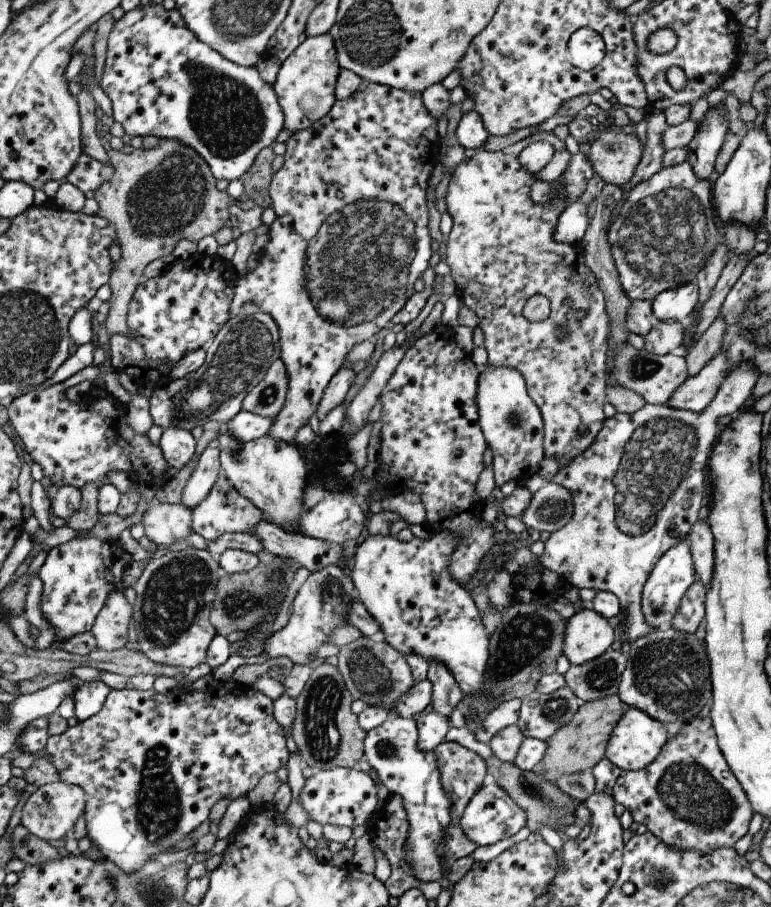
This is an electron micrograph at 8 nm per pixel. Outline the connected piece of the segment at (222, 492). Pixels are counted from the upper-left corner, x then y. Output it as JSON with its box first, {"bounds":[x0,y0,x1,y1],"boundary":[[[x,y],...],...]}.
{"bounds":[191,473,270,541],"boundary":[[[220,473],[208,496],[201,500],[191,511],[191,528],[207,541],[213,541],[228,533],[251,533],[260,521],[270,521],[251,500],[244,498]]]}

